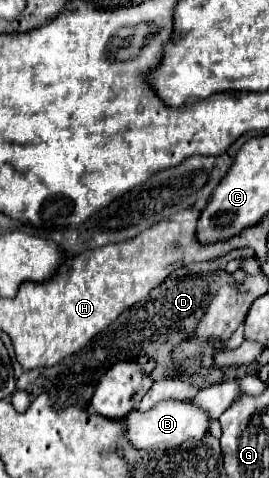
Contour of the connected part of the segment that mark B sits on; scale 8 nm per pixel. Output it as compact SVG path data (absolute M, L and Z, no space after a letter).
M161 401L149 411L131 411L125 419L125 433L123 437L127 443L131 443L135 449L171 449L181 445L183 441L195 437L201 439L205 433L209 433L209 415L203 413L201 409L193 407L189 401Z

